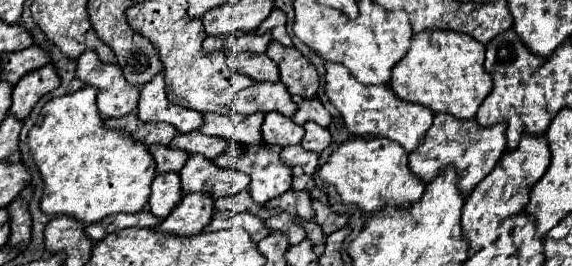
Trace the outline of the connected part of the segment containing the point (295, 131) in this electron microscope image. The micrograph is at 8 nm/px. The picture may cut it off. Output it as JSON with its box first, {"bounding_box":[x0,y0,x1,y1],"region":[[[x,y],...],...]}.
{"bounding_box":[262,112,304,146],"region":[[[280,112],[266,114],[262,124],[262,140],[266,144],[278,144],[278,146],[300,144],[302,136],[304,136],[304,128],[298,126],[292,118]]]}

